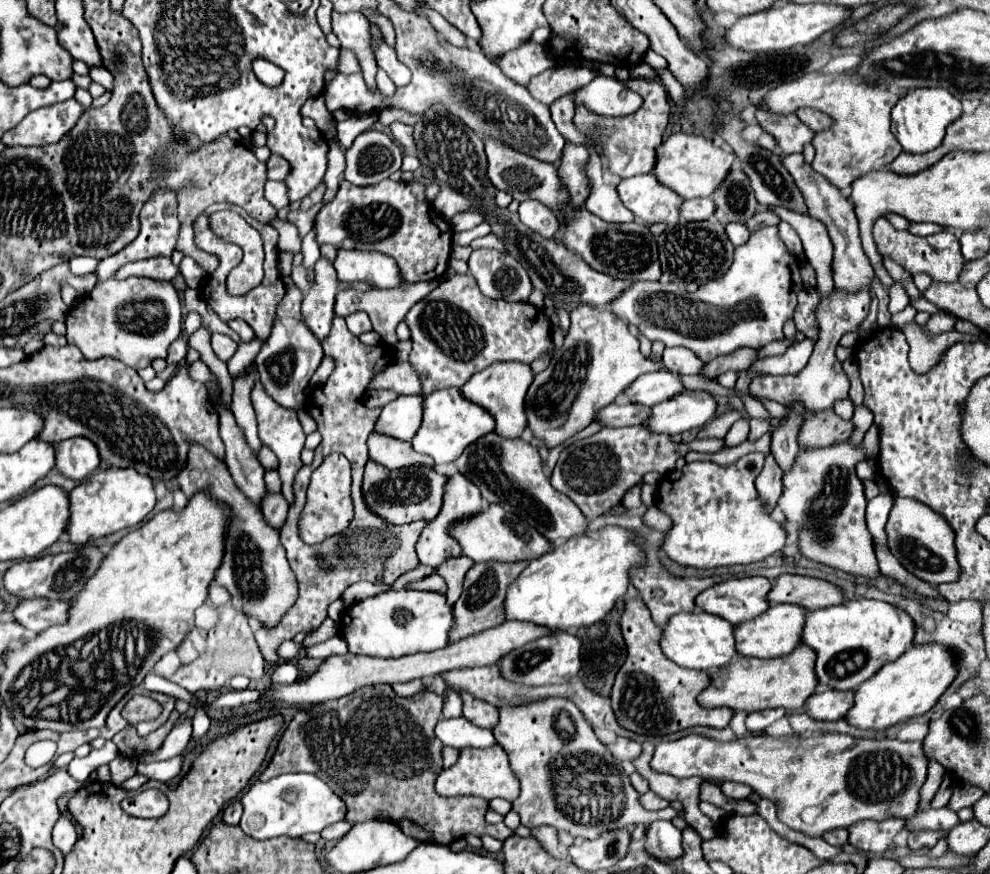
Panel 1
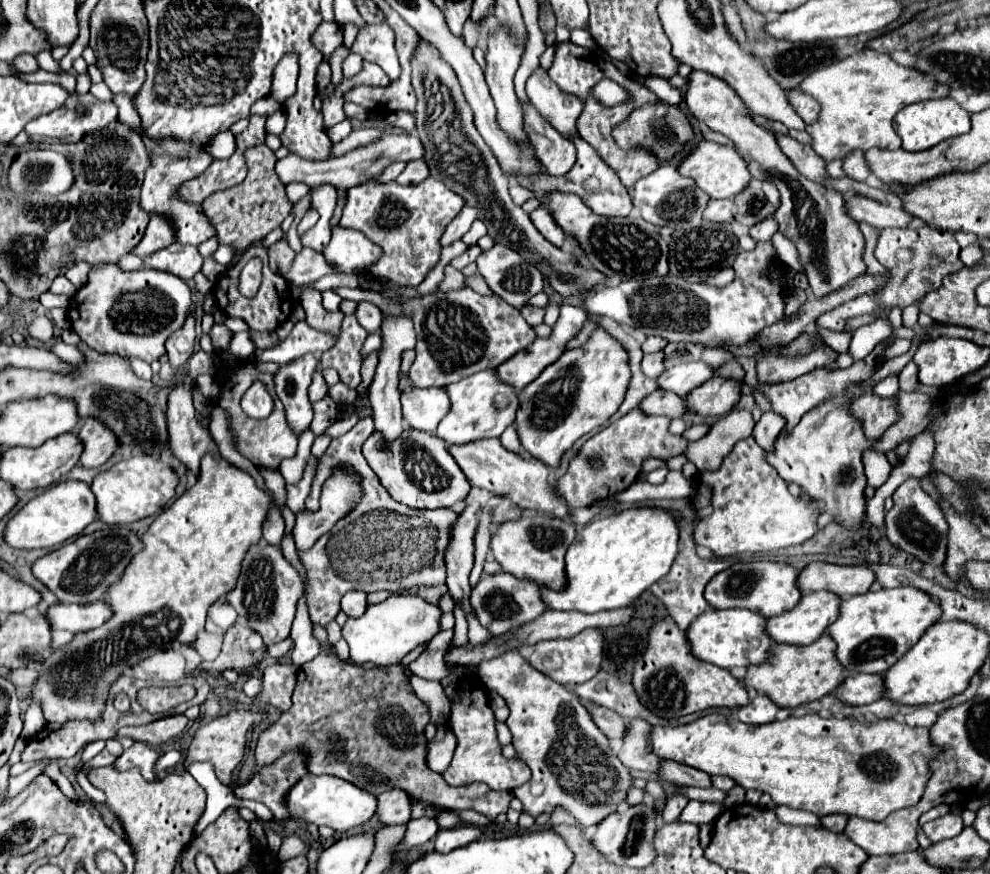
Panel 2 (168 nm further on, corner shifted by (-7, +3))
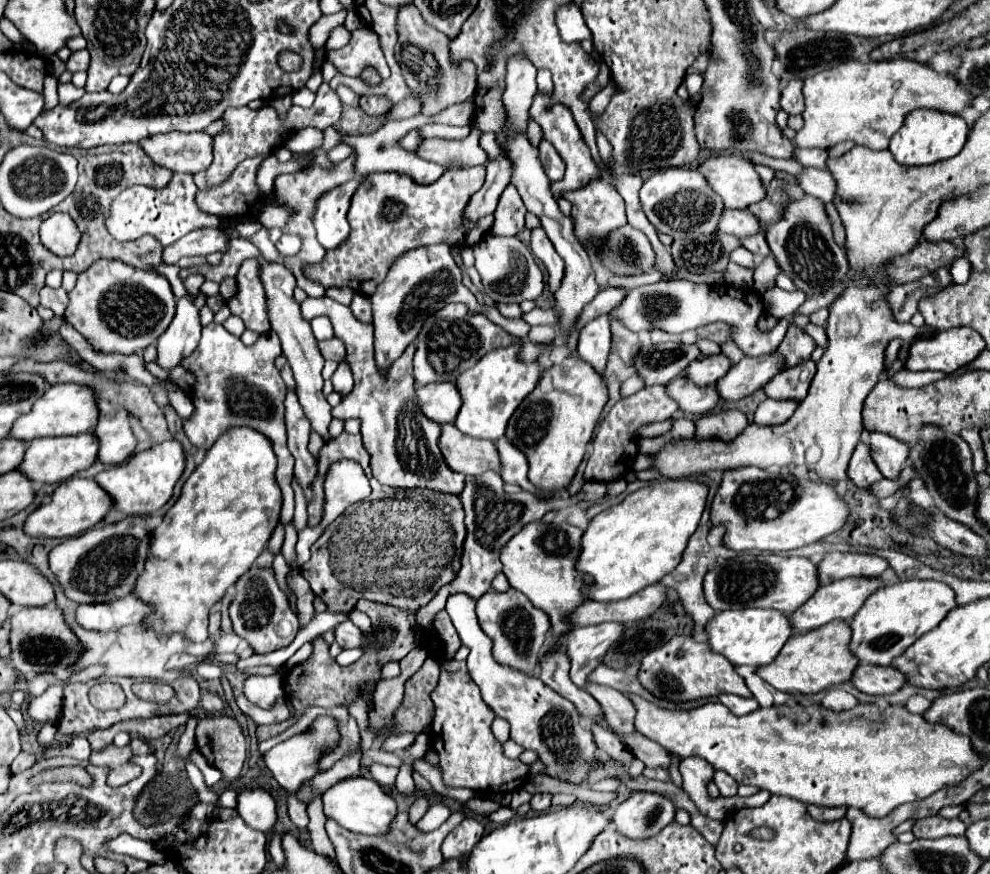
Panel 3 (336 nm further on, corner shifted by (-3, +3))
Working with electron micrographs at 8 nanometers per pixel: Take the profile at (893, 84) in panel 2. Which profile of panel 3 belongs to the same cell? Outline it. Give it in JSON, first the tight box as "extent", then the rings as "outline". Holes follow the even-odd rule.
{"extent":[796,61,972,149],"outline":[[[846,61],[834,69],[826,69],[822,73],[816,73],[814,77],[808,77],[804,81],[804,99],[806,99],[806,111],[802,113],[804,126],[796,133],[796,145],[798,147],[820,147],[830,149],[836,143],[842,141],[854,141],[860,147],[868,149],[888,149],[890,137],[894,131],[900,129],[904,117],[914,109],[934,109],[950,115],[962,115],[962,111],[972,103],[972,95],[958,83],[954,75],[936,73],[932,67],[916,63],[916,61]]]}

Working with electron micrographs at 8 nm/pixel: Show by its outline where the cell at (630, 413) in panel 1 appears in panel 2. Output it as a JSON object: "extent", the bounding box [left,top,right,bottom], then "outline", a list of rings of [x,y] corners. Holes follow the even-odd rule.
{"extent":[640,389,686,417],"outline":[[[662,389],[650,393],[640,401],[640,409],[646,415],[664,415],[664,417],[682,417],[686,413],[686,405],[682,405],[682,397],[674,393],[666,393]]]}

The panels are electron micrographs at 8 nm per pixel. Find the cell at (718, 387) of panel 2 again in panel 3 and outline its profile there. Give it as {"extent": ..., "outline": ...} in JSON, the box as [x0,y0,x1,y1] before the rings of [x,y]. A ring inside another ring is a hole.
{"extent":[716,353,784,401],"outline":[[[768,353],[762,357],[744,357],[716,383],[724,401],[738,401],[762,389],[774,375],[782,371],[784,359],[780,353]]]}

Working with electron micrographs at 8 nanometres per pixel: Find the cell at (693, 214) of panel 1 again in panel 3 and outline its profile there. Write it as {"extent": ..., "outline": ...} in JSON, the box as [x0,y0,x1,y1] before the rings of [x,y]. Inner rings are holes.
{"extent":[718,209,762,239],"outline":[[[726,209],[726,213],[722,213],[722,221],[718,229],[738,239],[762,233],[762,225],[756,219],[756,215],[752,215],[750,211],[734,211],[734,209]]]}

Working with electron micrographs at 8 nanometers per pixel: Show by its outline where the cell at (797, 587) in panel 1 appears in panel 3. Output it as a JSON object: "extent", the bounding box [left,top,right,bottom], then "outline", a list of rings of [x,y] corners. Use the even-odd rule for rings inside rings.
{"extent":[818,553,888,585],"outline":[[[828,553],[818,565],[820,585],[846,577],[880,577],[888,569],[888,561],[870,553]]]}

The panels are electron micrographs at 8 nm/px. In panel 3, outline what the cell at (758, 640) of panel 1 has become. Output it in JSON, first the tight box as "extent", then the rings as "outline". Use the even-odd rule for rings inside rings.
{"extent":[788,577,886,631],"outline":[[[846,577],[846,579],[834,581],[830,585],[822,585],[814,593],[814,597],[810,597],[800,609],[796,609],[792,615],[788,615],[788,619],[794,629],[802,629],[802,631],[818,629],[818,625],[826,625],[832,619],[850,621],[856,615],[856,611],[864,605],[864,601],[884,585],[886,585],[886,581],[880,577]]]}

